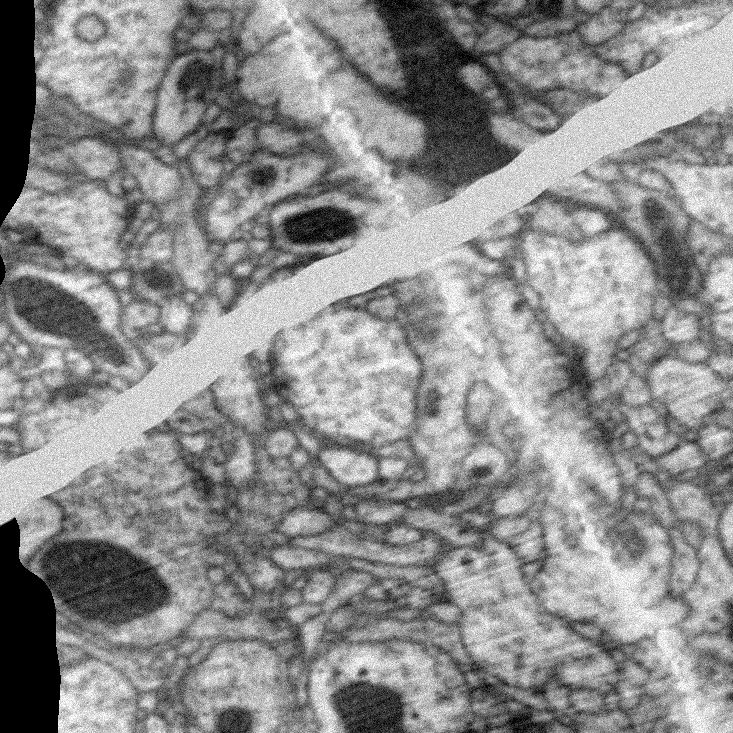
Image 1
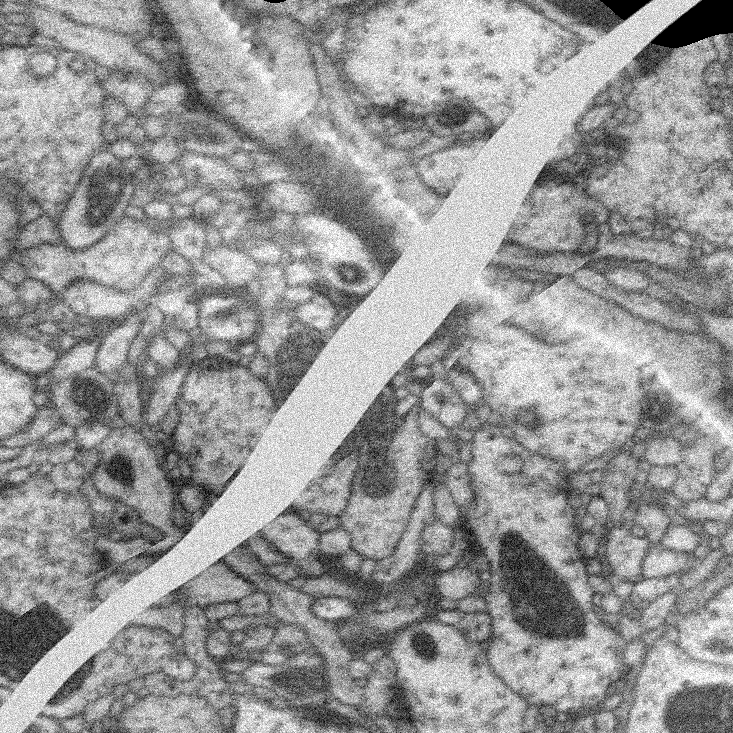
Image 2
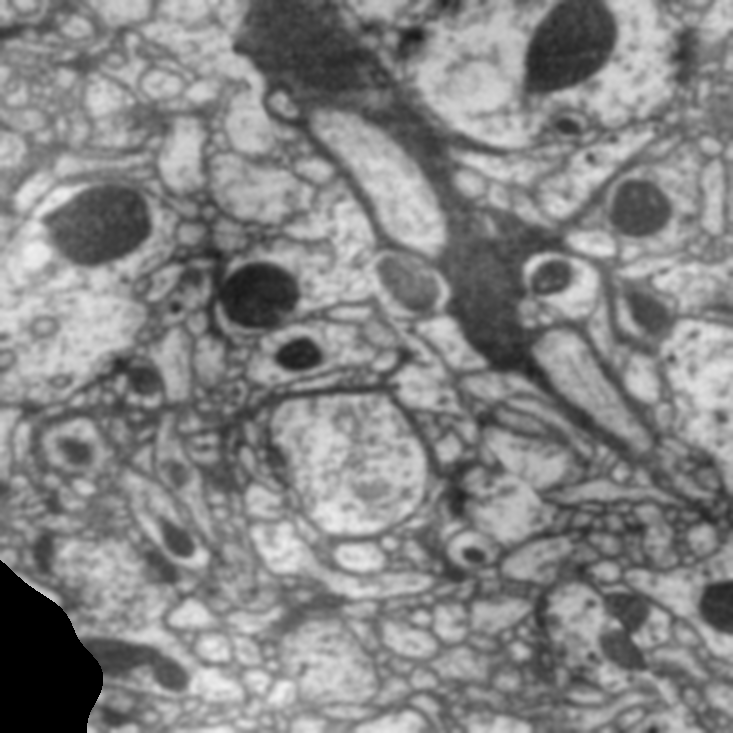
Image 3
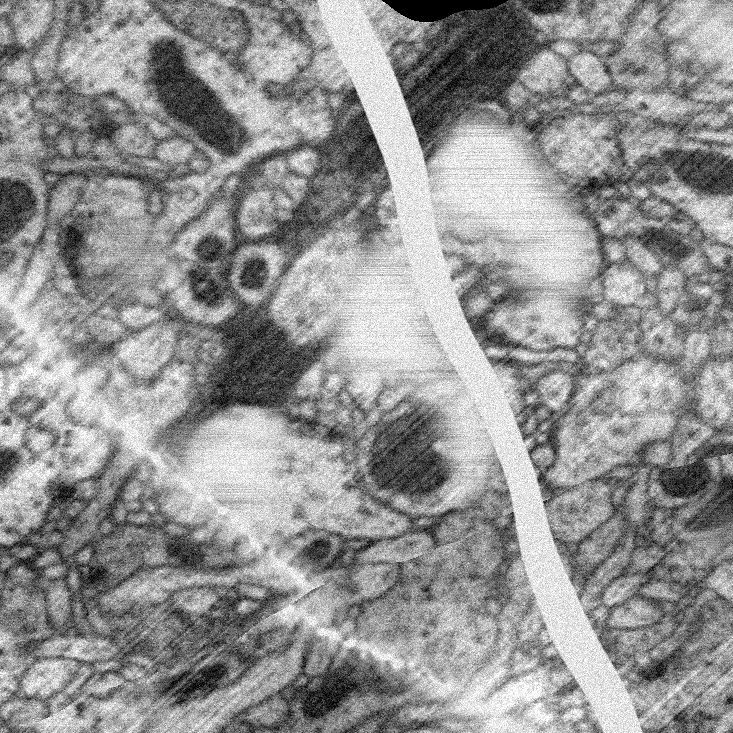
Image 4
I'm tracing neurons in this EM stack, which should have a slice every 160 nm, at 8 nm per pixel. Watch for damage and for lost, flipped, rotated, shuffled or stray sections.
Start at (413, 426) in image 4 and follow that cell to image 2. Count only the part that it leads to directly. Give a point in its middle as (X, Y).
(228, 426)

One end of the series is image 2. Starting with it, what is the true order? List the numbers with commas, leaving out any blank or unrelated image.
2, 1, 3, 4

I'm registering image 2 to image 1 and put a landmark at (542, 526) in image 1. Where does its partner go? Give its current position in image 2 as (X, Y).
(493, 606)

